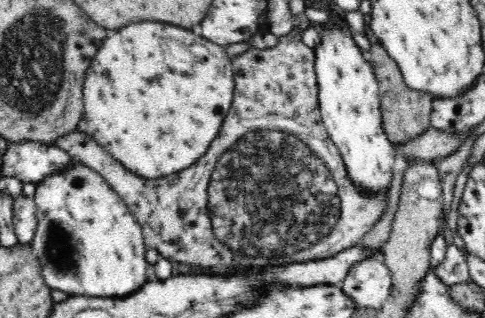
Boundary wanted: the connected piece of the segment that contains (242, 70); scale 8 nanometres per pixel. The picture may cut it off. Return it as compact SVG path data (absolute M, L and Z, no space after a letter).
M294 28L285 36L280 36L279 42L273 48L258 49L252 47L240 55L240 57L235 57L232 59L232 69L234 69L234 82L236 87L234 87L234 97L232 107L230 107L230 113L226 115L226 119L222 123L222 129L220 129L218 137L212 141L208 153L204 153L190 169L182 169L180 173L174 173L170 177L144 179L144 177L140 177L135 173L130 173L124 165L118 165L118 161L98 145L89 134L84 134L84 132L80 132L77 129L74 132L66 133L66 136L57 138L52 142L52 146L62 149L74 161L80 161L98 172L108 182L108 185L121 197L122 202L125 203L129 211L134 215L134 218L136 218L136 222L142 228L145 247L147 249L156 249L160 257L168 259L170 263L177 262L178 265L182 264L200 268L216 268L218 265L230 268L234 268L236 265L242 265L242 267L248 268L260 267L260 257L272 257L270 261L264 259L264 265L272 265L274 263L274 257L282 257L284 261L282 263L274 263L274 265L284 265L286 263L291 264L332 257L335 253L360 244L362 237L374 227L376 221L385 213L387 202L389 201L387 196L388 191L380 191L380 193L361 191L361 187L358 187L348 177L340 150L330 141L320 117L321 114L317 97L317 78L314 67L314 50L302 43L302 35L300 32L296 32Z

